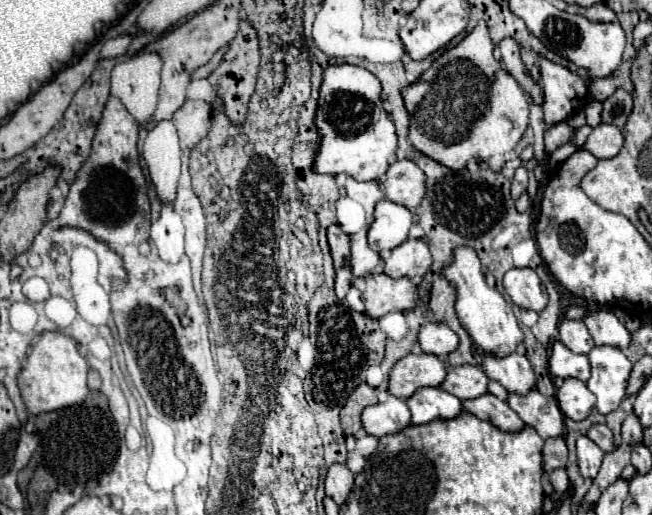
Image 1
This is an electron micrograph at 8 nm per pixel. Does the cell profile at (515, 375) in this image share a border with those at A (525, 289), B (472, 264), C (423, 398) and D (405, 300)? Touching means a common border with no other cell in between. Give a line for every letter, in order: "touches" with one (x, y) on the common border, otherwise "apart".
A: apart
B: touches (497, 354)
C: apart
D: apart

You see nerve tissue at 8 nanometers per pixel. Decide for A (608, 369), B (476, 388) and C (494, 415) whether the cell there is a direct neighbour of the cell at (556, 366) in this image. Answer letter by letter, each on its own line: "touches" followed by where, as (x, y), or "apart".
A: touches (590, 367)
B: apart
C: apart

